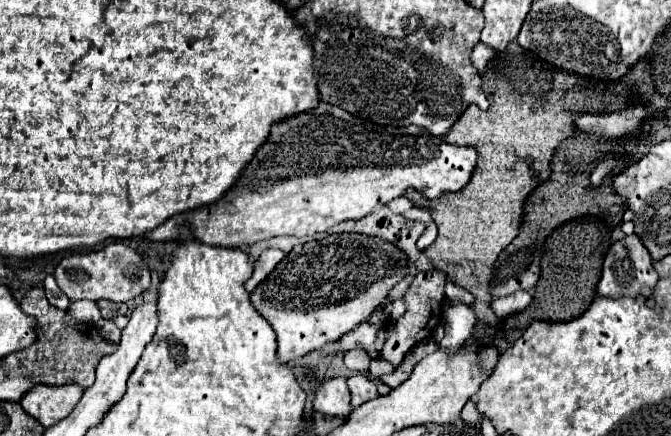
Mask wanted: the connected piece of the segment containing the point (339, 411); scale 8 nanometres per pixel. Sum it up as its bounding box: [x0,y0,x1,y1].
[315,376,351,416]

